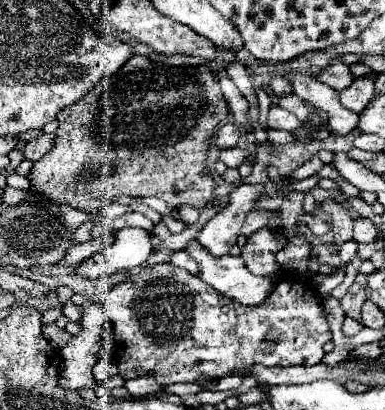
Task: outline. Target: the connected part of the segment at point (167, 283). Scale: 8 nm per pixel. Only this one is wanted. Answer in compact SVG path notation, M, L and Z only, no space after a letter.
M162 263L154 267L144 267L136 277L118 283L108 293L98 297L104 307L106 317L114 323L114 337L118 343L118 369L122 379L134 379L152 373L160 385L174 383L196 383L198 377L210 377L210 383L222 377L230 377L234 369L246 369L246 365L316 365L324 357L324 343L332 339L326 313L322 309L320 297L314 293L312 285L302 283L296 277L282 273L282 281L274 285L274 293L262 303L250 309L248 305L238 305L222 293L214 293L198 275L188 273L172 263Z

